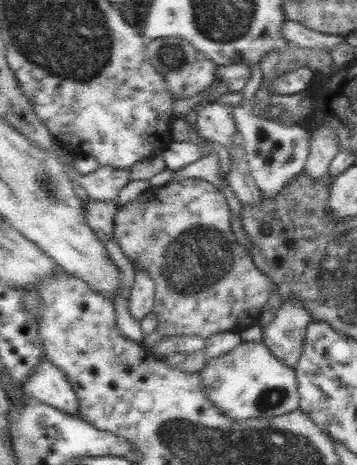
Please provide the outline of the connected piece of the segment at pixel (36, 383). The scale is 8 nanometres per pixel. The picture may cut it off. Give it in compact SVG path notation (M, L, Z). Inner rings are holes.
M48 357L27 384L26 396L35 398L60 410L80 416L81 402L65 372Z

